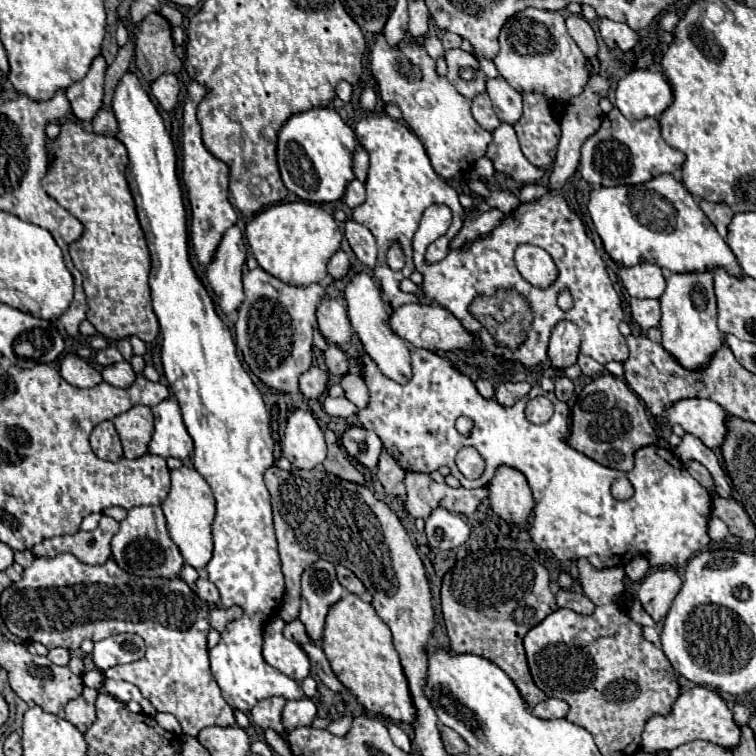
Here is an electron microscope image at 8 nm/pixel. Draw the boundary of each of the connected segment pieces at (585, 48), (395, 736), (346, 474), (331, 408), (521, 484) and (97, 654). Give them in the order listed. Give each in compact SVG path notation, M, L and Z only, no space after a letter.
M568 16L566 26L578 48L586 58L594 58L598 54L598 42L592 26L582 18L582 16Z
M388 724L388 730L390 730L390 738L392 742L402 748L404 752L410 752L410 738L406 736L406 732L398 726L398 724Z
M324 428L324 434L326 434L326 444L328 444L328 458L324 462L324 468L330 474L336 474L336 476L346 478L346 480L356 482L356 484L364 484L364 476L348 462L336 434L330 428Z
M326 398L322 402L326 414L332 417L348 418L358 412L358 408L348 398Z
M500 466L488 484L492 510L508 524L524 524L534 508L530 486L522 472Z
M114 634L94 644L94 664L100 670L108 670L116 664L136 662L144 656L146 644L138 634Z

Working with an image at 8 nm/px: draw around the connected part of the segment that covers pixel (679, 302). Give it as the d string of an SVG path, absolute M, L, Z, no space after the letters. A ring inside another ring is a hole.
M664 272L666 278L666 290L660 298L662 304L662 318L660 318L660 330L662 330L662 346L688 370L704 366L708 362L710 354L714 354L722 342L724 334L716 326L716 296L714 296L714 272Z

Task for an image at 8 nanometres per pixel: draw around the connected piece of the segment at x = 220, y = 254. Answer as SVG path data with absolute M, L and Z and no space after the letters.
M238 226L226 230L220 246L216 248L212 262L206 266L206 276L218 298L218 306L224 312L238 310L244 300L242 290L242 266L246 260L246 246Z

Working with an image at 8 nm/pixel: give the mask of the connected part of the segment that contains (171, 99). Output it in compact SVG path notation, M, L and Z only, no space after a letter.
M162 74L156 82L152 82L152 94L162 104L164 110L172 110L178 102L180 84L174 74Z

